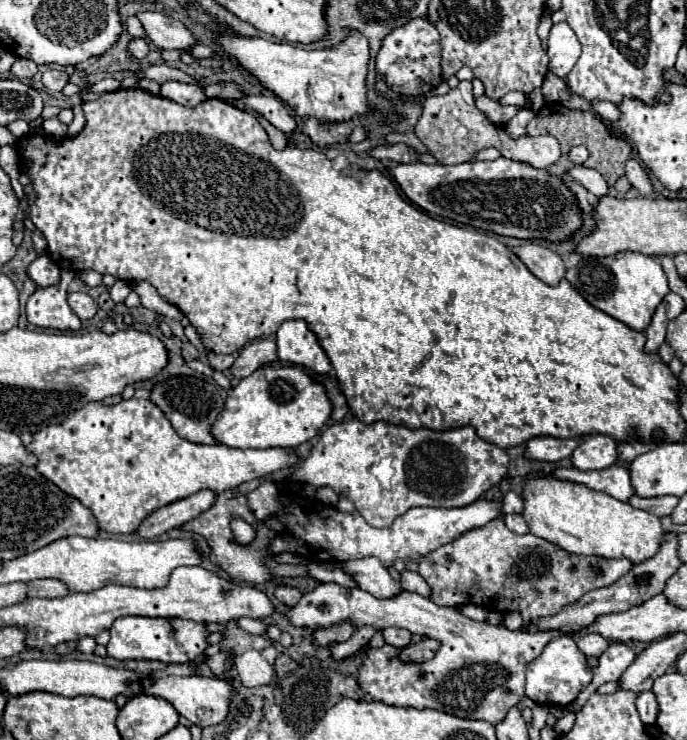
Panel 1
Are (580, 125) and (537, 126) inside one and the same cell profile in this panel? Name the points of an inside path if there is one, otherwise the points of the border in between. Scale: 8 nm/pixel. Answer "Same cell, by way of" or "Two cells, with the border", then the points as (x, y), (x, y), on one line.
Same cell, by way of (561, 118)

